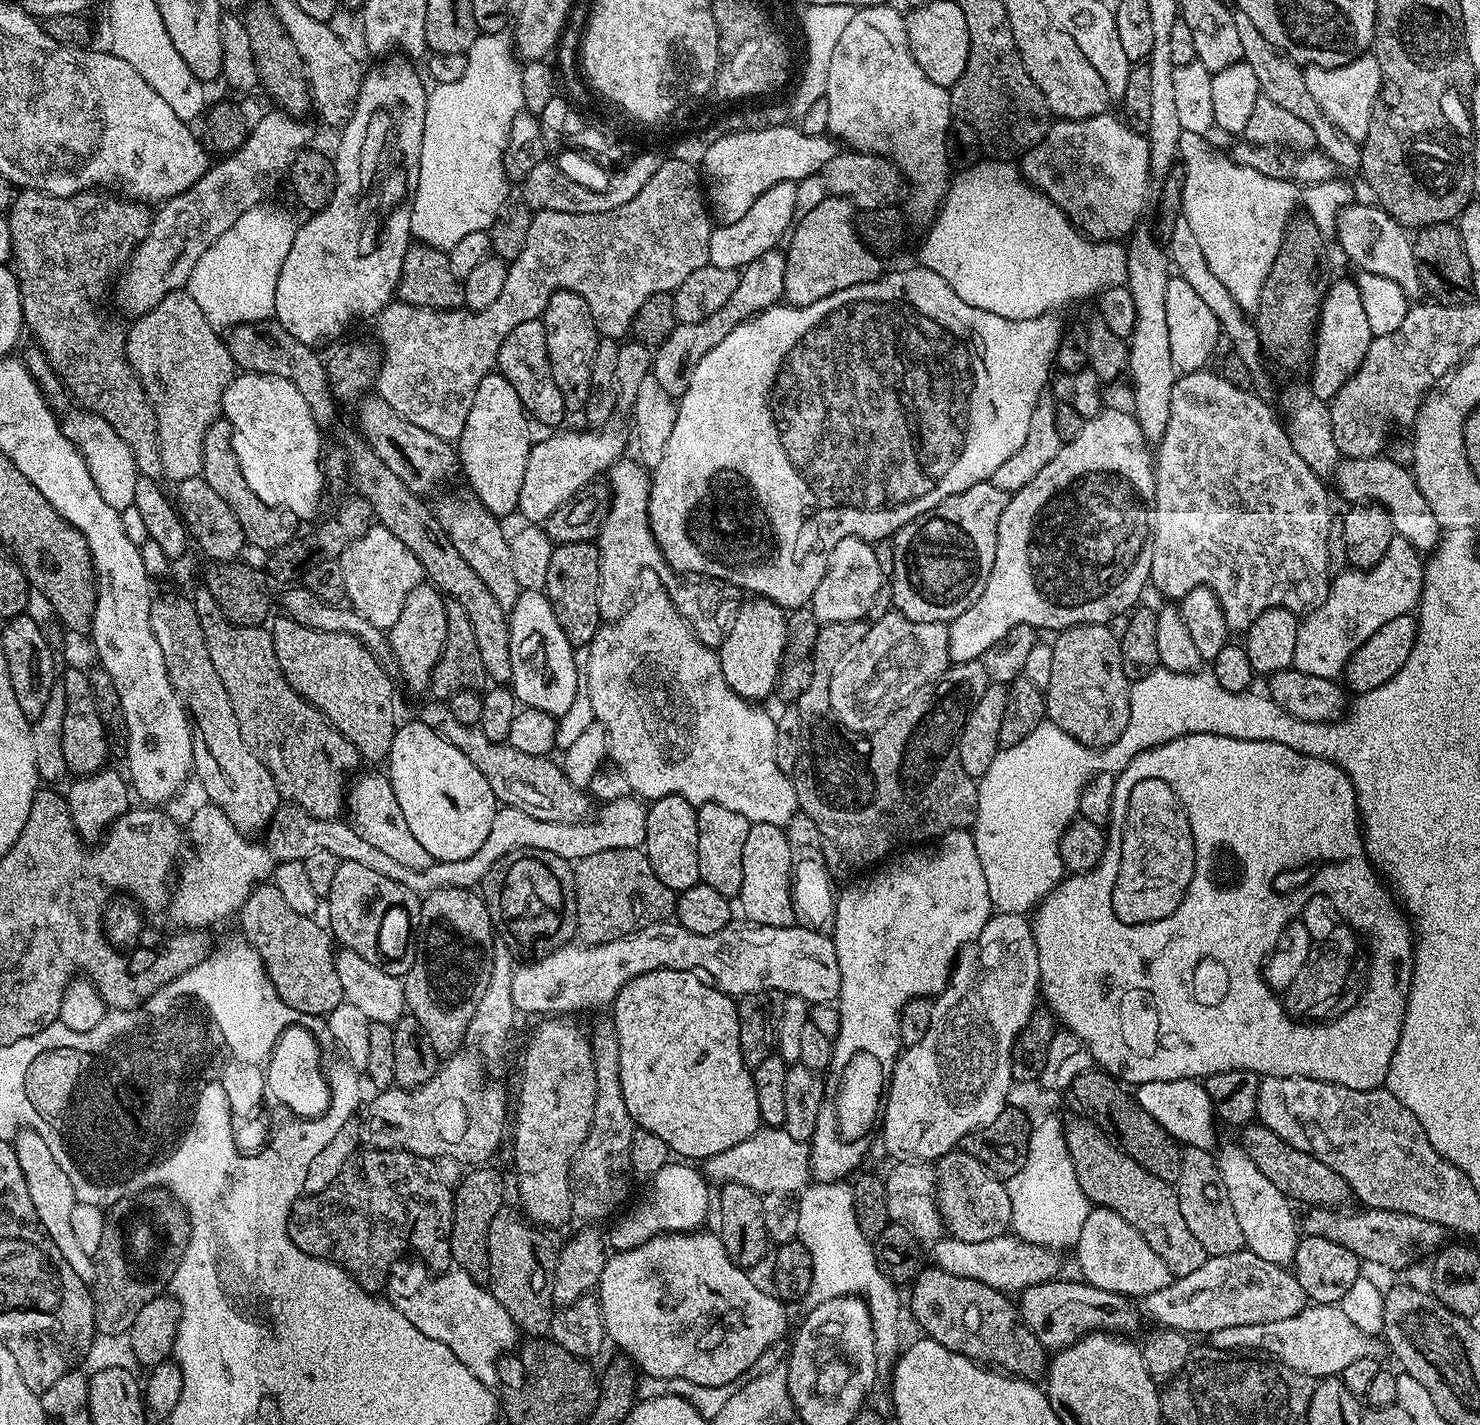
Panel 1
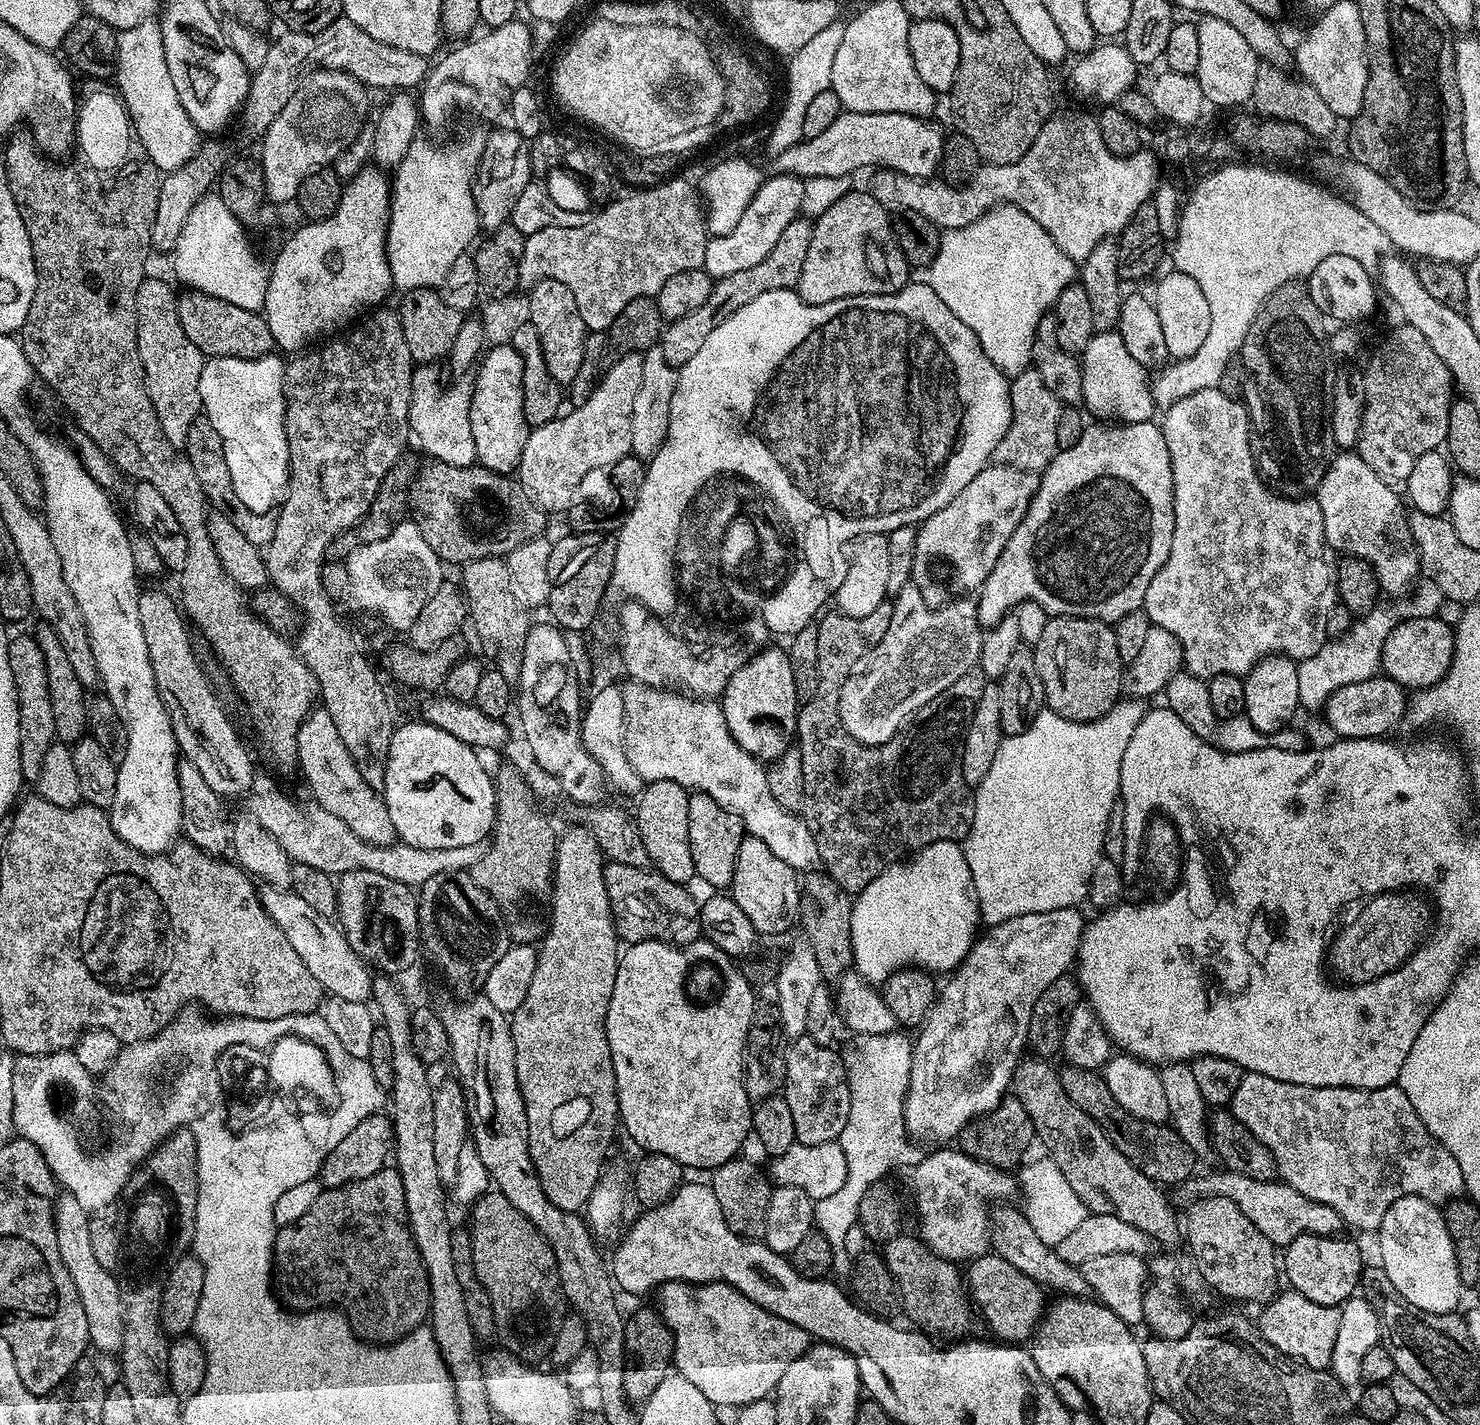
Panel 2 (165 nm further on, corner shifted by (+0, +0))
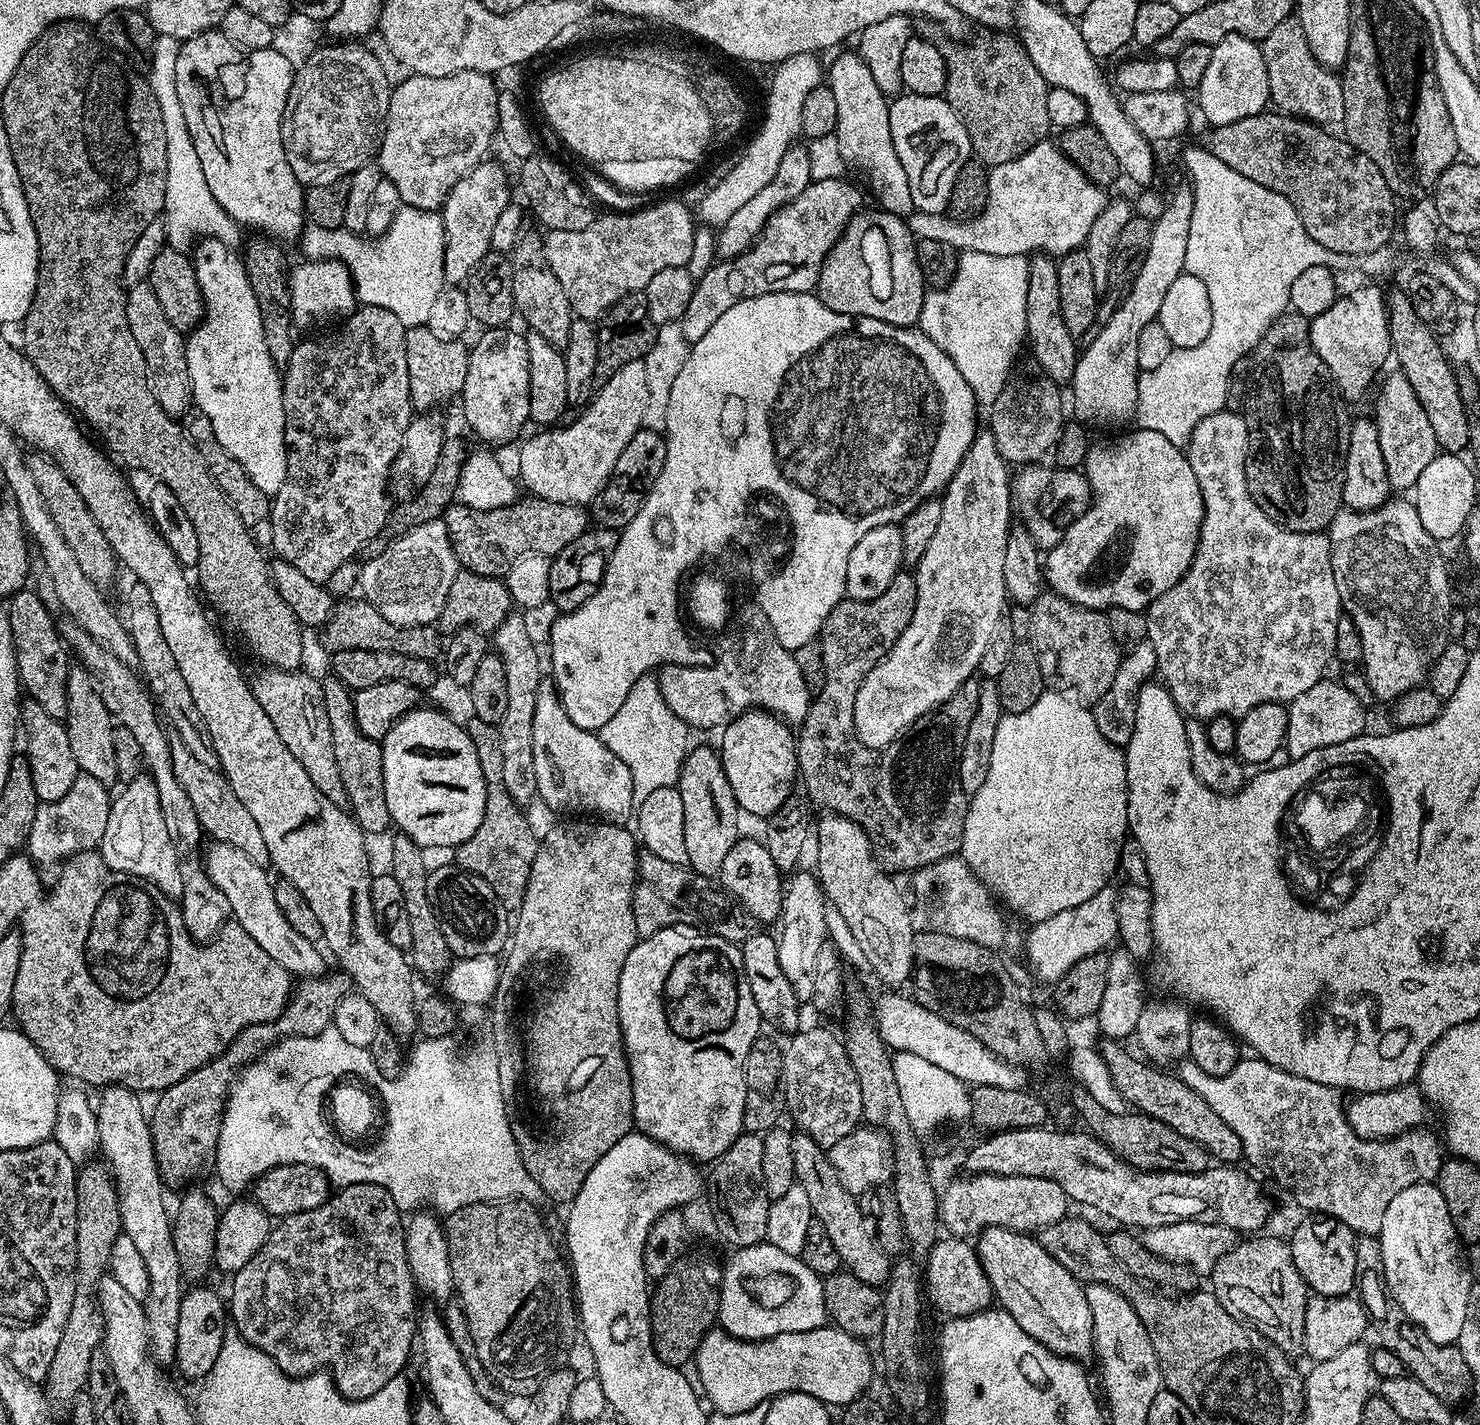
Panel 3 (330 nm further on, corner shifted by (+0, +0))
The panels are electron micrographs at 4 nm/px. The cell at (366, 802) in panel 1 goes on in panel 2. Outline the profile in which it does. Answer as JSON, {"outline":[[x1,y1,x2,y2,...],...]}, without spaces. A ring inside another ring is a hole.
{"outline":[[322,706,313,707,302,722,296,739,296,762,299,775,304,775,308,788,312,791,311,799,322,810,330,810,334,818,354,830,362,842,374,846,386,846,397,843,394,822,390,822,390,810,384,805,384,797,377,789,370,787,362,778,360,765,346,750,346,742,342,742,338,729,334,726,334,718]]}

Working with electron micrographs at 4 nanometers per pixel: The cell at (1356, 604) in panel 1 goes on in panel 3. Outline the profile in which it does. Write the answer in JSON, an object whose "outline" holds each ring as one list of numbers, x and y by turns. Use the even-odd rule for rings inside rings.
{"outline":[[1325,678,1310,686,1306,694,1298,694,1287,705,1288,729,1286,730,1286,752,1295,758,1310,754,1310,750,1322,750,1322,746,1338,746,1338,742,1350,742,1350,738,1361,735,1364,728,1365,705,1339,680]]}

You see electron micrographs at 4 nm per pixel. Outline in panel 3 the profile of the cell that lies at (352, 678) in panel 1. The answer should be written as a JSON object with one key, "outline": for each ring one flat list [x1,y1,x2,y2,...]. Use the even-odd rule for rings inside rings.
{"outline":[[335,678,323,681,326,718,330,718,330,738,334,738,334,762,338,762,338,774,342,774,342,786,346,790,350,814,356,819,356,825,366,834,384,832,390,828,390,806,386,806,386,790,382,774,381,741,366,738,358,730,354,718,353,693,344,683]]}

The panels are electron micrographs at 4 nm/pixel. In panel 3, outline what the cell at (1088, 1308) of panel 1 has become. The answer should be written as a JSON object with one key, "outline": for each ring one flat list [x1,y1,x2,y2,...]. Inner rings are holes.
{"outline":[[958,1236,937,1239,923,1261,922,1284,926,1289,927,1303,929,1300,944,1318,972,1316,994,1304,990,1278,986,1278,982,1270,975,1247,967,1239]]}

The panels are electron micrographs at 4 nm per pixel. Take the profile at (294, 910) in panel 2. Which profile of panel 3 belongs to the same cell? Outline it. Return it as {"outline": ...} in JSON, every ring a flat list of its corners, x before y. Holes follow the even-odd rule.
{"outline":[[215,842,209,845,208,853,207,848,203,853,202,863,214,886,218,886,222,894,226,894,226,902,230,902,232,911,231,919,240,924,242,930,246,930,246,934,250,934,250,938,254,938,254,942,258,942,258,946,262,946,262,950,266,950,266,954,270,954,270,958,274,958,278,966,291,972,293,977,325,975,325,953,313,941,302,938,302,934,298,934,298,930,294,930,294,926,286,922,286,914,278,910,278,901,274,899,272,889,274,880,273,877,268,877,269,869,254,862,254,858,242,854,242,850,235,846]]}

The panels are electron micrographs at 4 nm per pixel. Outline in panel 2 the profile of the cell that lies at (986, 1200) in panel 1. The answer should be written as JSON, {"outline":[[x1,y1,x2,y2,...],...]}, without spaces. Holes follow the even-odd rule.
{"outline":[[1017,1207,1004,1208,1000,1213,995,1213,994,1220,1000,1223,1000,1228,993,1227,990,1232,990,1244,995,1255,1006,1258,1022,1274,1043,1286,1045,1289,1054,1288,1058,1294,1083,1297,1089,1291,1088,1283,1083,1271,1075,1264,1062,1262,1062,1258,1038,1234,1034,1234,1034,1226,1030,1226,1027,1216]]}

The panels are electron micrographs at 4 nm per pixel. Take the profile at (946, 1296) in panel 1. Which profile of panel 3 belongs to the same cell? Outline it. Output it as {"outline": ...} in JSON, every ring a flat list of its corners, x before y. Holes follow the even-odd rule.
{"outline":[[803,1134,793,1135,792,1141,796,1183,800,1184,810,1197,814,1219,826,1226,826,1234,830,1234,834,1247,838,1249,841,1265,847,1271,853,1272,862,1282,877,1286,887,1285,894,1260,876,1245,876,1234,872,1231,868,1219,864,1217,864,1211,860,1209,859,1199,846,1190,840,1173,829,1162,825,1149]]}

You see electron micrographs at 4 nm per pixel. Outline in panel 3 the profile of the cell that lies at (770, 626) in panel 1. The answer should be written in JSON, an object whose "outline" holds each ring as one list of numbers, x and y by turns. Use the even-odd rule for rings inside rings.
{"outline":[[753,710,742,713,722,729,718,751,726,770,730,790,734,790,736,805,741,813,767,818,775,814,778,806,793,795,798,784,796,767,796,736,793,729,773,712]]}

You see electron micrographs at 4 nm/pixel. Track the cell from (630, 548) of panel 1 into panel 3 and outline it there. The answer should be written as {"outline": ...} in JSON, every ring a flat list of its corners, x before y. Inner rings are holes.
{"outline":[[768,648,768,656,764,656,764,664,760,664,760,672,708,672,709,669,710,664,702,663,698,666,665,664,659,669,658,679,662,698,666,698,666,706,670,706,670,710,674,710,674,714,678,714,678,718,682,718,682,722,686,722,689,729,720,730,742,713,753,710,773,712,789,726,799,726,804,723,813,693,806,686,806,678,802,678,802,670,798,670,798,662,791,651,780,652,780,648]]}

